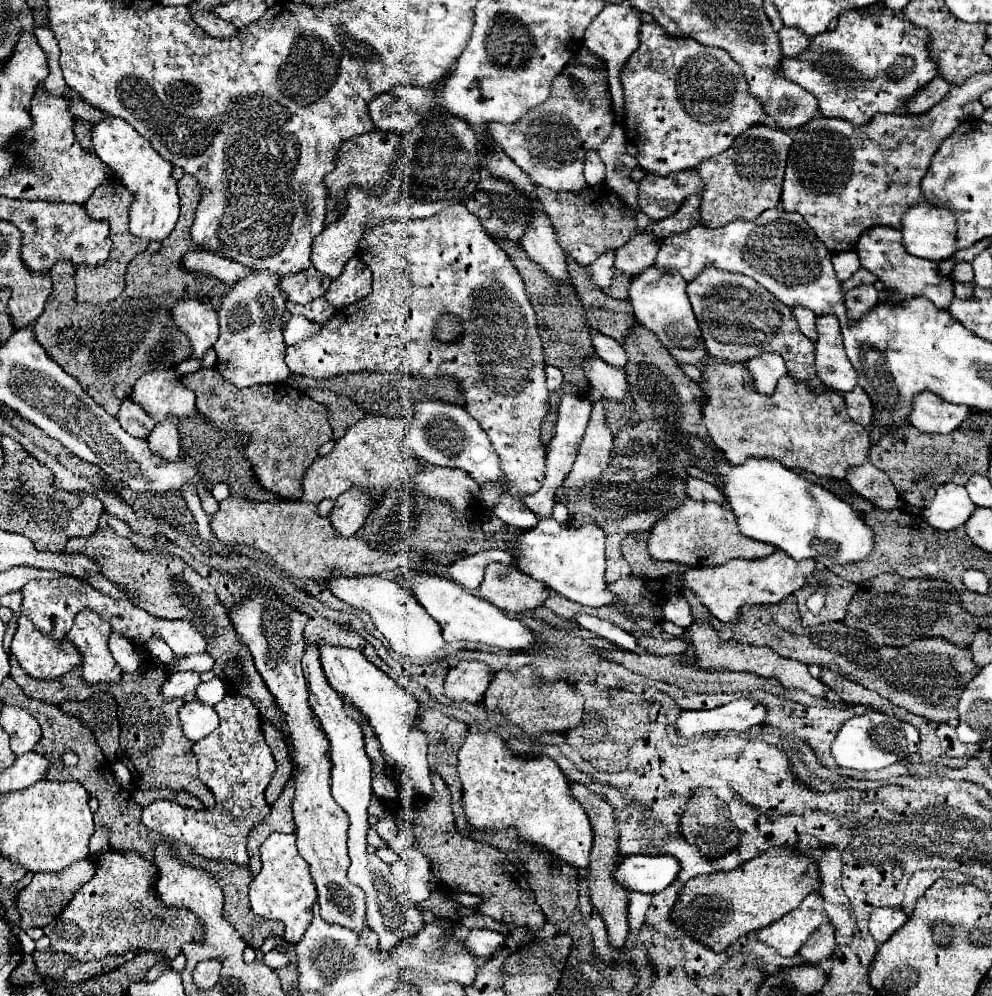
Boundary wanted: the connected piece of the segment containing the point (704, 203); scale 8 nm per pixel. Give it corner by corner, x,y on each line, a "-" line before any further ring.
752,125
746,131
748,133
742,133
742,137
734,139
730,149
722,151
720,155
714,155
710,159
704,159
696,167
700,179
704,181
704,191
702,191
702,197
700,197
700,217
702,217
704,225
722,227
722,225
726,225
734,219
754,221
762,211
780,205
782,177
784,177
784,167
786,167
788,149
792,145
792,137
786,131
774,129
774,127
768,127
768,125

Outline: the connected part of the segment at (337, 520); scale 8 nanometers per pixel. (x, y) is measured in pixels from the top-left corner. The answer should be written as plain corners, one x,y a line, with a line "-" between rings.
350,489
336,499
334,509
330,511
330,523
338,529
338,535
352,537
364,523
370,513
372,495
362,489

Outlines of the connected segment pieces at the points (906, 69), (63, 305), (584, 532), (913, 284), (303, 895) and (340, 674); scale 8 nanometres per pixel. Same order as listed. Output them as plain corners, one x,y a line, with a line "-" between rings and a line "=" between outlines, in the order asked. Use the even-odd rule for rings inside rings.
862,9
842,13
838,17
838,27
834,31
826,31
818,37
812,37
810,47
798,57
780,59
778,71
786,79
810,91
818,99
820,113
824,117
840,117
846,121
854,121
854,125
868,123
876,113
902,115
908,99
938,75
936,63
928,53
926,29
910,25
910,21
906,21
902,13
896,13
892,9
884,9
876,15
868,15
=
168,235
162,241
160,251
138,253
128,269
126,269
126,289
124,293
106,305
92,303
76,303
75,279
76,269
70,261
58,261
52,275
52,293
46,301
44,313
34,323
34,333
38,343
50,353
50,357
72,377
78,379
82,389
96,401
106,413
120,411
122,401
130,399
132,387
142,377
142,373
154,369
152,365
158,361
164,367
178,365
186,361
190,355
188,339
178,333
178,329
168,321
168,311
172,303
180,297
204,297
208,299
208,291
218,285
212,283
210,277
182,271
180,259
188,251
196,251
198,247
190,239
190,235
-
74,329
82,345
72,351
64,351
56,345
56,339
62,331
-
164,339
168,339
170,349
164,351
=
540,519
534,529
518,537
518,545
514,545
514,553
510,555
520,571
572,601
590,607
614,603
614,595
606,589
604,581
606,543
604,531
598,525
574,527
568,523
556,523
554,519
=
872,227
872,229
866,229
866,233
862,233
858,243
856,243
856,253
860,257
862,267
868,269
870,273
874,273
884,283
884,287
888,287
886,293
888,293
888,301
890,303
900,303
902,299
908,299
908,297
926,297
938,309
948,311
950,303
954,301
952,279
940,275
940,271
934,265
934,261
910,257
902,249
902,239
898,235
898,229
894,229
894,227
=
272,833
264,845
260,847
262,853
262,871
250,883
250,903
252,911
264,919
282,921
286,925
284,939
290,945
296,945
302,935
306,933
312,921
312,905
316,901
316,887
310,877
308,863
300,857
296,849
296,837
284,833
=
320,647
322,669
330,687
342,695
346,703
356,707
374,727
384,755
402,767
402,781
414,791
428,795
432,791
430,767
426,761
426,733
418,729
418,701
400,689
384,671
372,665
360,651
348,647

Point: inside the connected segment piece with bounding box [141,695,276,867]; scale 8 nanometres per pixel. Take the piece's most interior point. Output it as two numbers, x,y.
235,763

